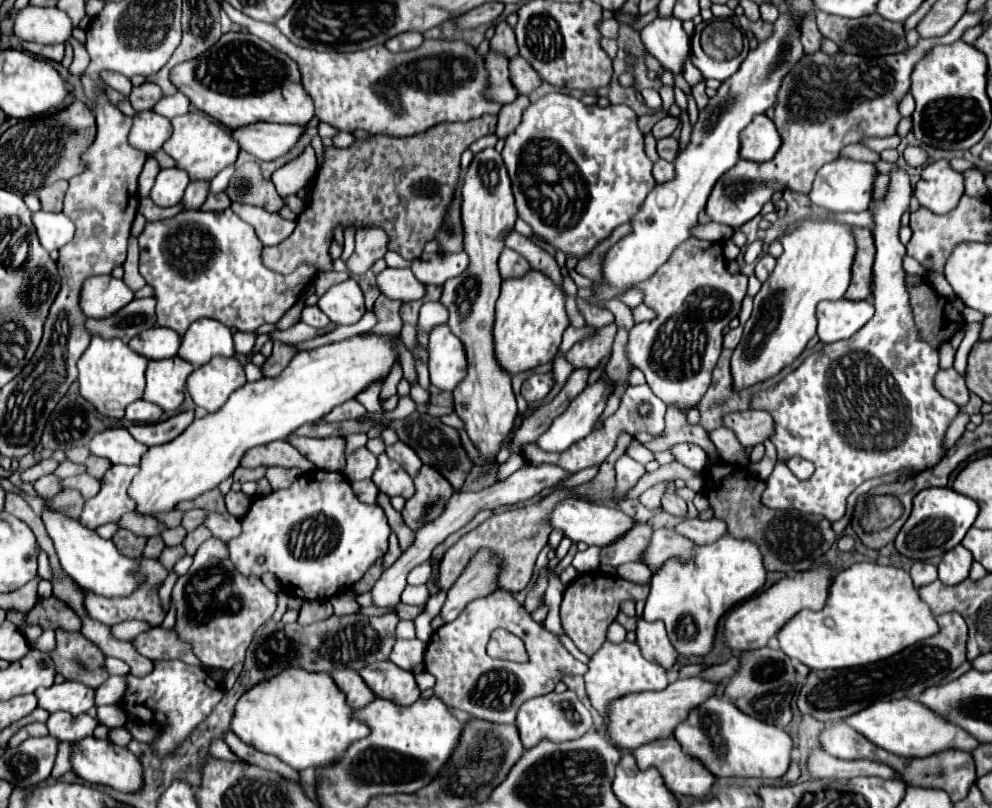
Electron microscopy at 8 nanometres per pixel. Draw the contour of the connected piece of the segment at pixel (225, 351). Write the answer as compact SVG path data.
M214 319L194 321L182 337L178 357L186 359L194 367L200 367L202 363L208 363L214 355L234 355L232 331Z

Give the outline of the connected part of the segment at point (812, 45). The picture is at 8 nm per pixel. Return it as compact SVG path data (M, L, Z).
M808 15L806 19L802 19L800 27L802 29L802 47L806 53L814 53L814 51L820 51L820 41L822 41L822 35L816 27L816 19L814 15Z

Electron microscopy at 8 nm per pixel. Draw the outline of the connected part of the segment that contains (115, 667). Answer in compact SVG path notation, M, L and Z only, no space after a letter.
M106 657L104 659L104 667L106 667L108 675L126 675L130 671L130 667L124 661L114 659L114 657Z

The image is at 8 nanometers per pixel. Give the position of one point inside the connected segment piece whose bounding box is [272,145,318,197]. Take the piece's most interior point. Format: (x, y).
(296, 174)

